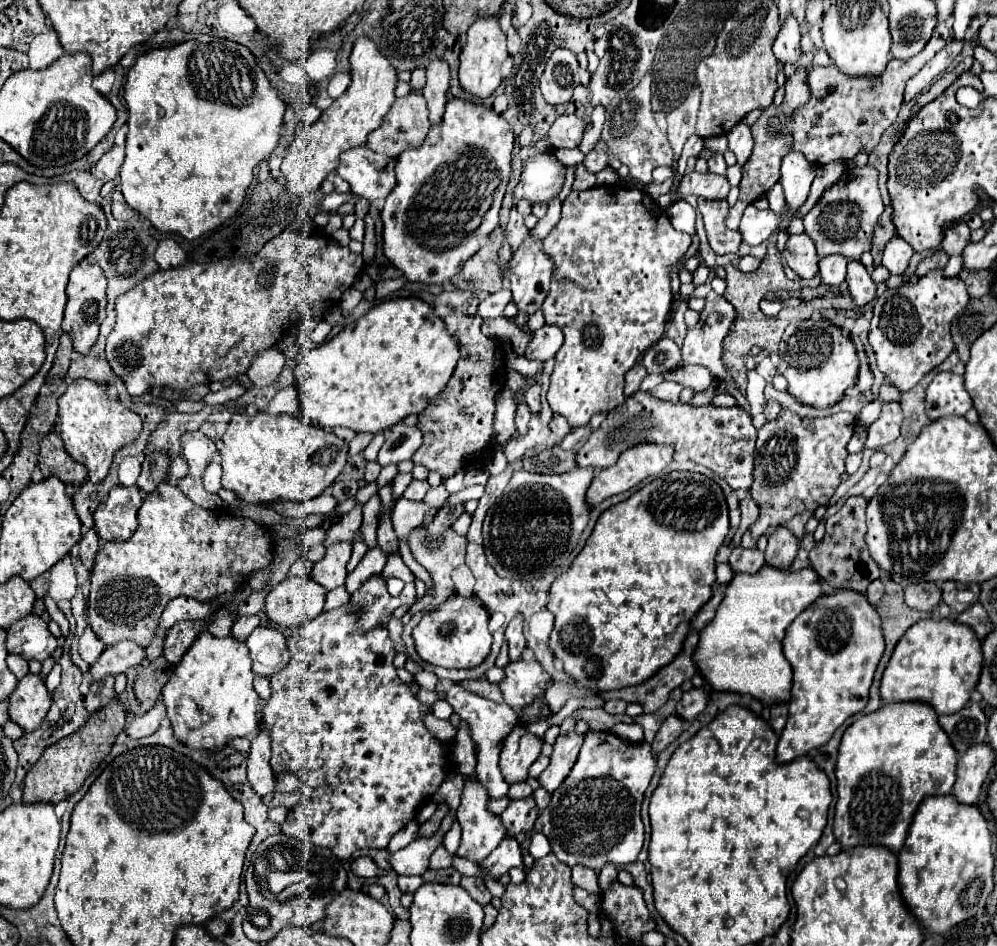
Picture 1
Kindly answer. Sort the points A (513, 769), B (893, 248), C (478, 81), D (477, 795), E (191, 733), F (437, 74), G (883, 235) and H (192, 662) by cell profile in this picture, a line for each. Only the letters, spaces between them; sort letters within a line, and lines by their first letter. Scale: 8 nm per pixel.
A
B
C
D
E H
F
G

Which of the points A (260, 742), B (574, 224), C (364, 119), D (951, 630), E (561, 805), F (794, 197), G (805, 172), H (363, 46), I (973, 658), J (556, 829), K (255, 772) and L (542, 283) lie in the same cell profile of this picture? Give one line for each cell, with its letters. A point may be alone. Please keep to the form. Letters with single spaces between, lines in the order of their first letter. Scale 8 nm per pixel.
A K
B
C H
D I
E J
F G
L

